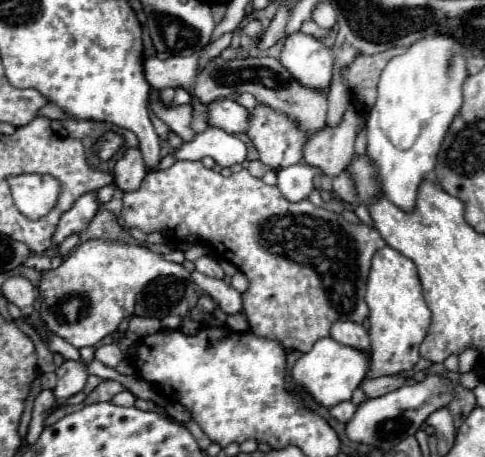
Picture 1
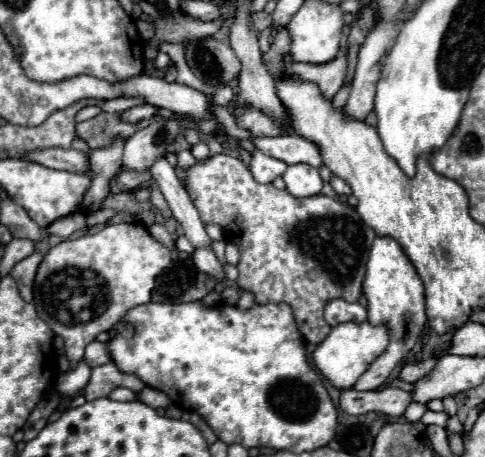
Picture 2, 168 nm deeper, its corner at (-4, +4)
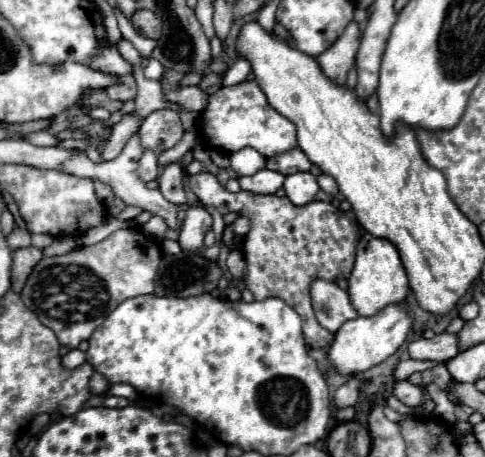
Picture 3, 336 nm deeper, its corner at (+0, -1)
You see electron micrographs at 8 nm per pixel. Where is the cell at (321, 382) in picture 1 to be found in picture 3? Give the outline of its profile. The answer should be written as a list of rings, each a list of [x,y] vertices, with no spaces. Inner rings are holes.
[[[392,303],[386,305],[372,317],[356,317],[346,321],[334,335],[334,343],[330,345],[330,361],[342,375],[354,375],[358,371],[366,371],[382,361],[386,361],[404,341],[412,327],[412,315],[408,303]]]

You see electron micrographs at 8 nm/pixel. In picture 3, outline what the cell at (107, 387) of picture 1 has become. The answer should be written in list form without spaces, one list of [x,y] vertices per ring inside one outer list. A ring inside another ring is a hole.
[[[94,373],[92,377],[90,377],[90,391],[94,393],[94,395],[102,395],[106,389],[108,389],[108,381],[106,381],[106,377],[104,375],[100,375],[100,373]]]

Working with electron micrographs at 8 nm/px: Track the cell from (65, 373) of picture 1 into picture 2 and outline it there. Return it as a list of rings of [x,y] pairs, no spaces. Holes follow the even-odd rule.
[[[110,224],[96,234],[86,234],[76,240],[64,240],[54,246],[42,260],[34,280],[34,306],[38,316],[52,328],[54,334],[62,336],[70,368],[76,368],[84,358],[84,348],[100,334],[120,322],[120,316],[134,306],[148,304],[150,292],[156,284],[156,274],[172,264],[170,250],[158,244],[142,224]]]

